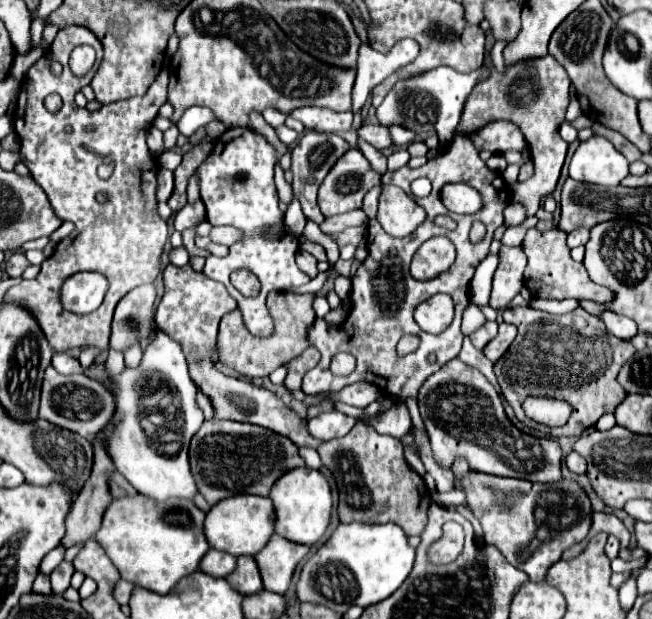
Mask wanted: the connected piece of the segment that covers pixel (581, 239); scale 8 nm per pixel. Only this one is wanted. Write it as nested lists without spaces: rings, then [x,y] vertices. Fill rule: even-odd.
[[[577,228],[567,236],[567,246],[575,248],[575,246],[583,246],[589,240],[589,228]]]

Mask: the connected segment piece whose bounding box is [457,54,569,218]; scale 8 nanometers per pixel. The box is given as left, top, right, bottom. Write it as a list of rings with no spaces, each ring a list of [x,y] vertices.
[[[551,54],[541,58],[521,60],[513,66],[505,68],[505,76],[499,72],[491,72],[491,76],[479,82],[471,96],[467,98],[461,122],[457,132],[461,136],[469,136],[479,132],[489,122],[509,120],[521,128],[525,142],[531,152],[531,160],[535,164],[535,174],[527,182],[519,186],[511,186],[511,198],[525,206],[527,218],[535,216],[539,210],[541,196],[547,196],[555,190],[561,166],[567,154],[567,142],[559,136],[559,124],[565,120],[565,110],[569,104],[569,76],[561,64],[555,62]]]

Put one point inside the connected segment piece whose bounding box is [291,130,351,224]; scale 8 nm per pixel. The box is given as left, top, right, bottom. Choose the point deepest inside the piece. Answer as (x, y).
(315, 154)

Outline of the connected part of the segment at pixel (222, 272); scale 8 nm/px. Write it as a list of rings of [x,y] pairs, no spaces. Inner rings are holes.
[[[231,128],[227,130],[215,144],[215,150],[209,158],[199,166],[199,186],[201,186],[201,200],[207,208],[207,222],[211,226],[235,226],[243,232],[243,240],[237,240],[229,250],[227,258],[209,256],[205,262],[203,272],[223,282],[229,294],[237,300],[237,306],[243,314],[245,324],[255,324],[255,310],[265,310],[265,296],[269,290],[281,290],[283,286],[305,284],[311,278],[299,270],[295,262],[295,254],[299,250],[299,236],[291,230],[283,230],[279,236],[271,234],[271,228],[283,222],[283,212],[279,210],[277,190],[273,182],[273,166],[275,166],[275,150],[269,142],[249,130],[249,128]],[[237,268],[251,270],[259,282],[261,290],[257,296],[243,296],[231,282],[229,274]]]

